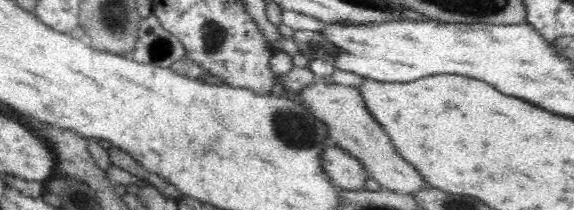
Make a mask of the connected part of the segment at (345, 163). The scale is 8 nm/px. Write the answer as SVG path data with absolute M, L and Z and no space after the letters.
M329 147L323 150L321 167L329 180L345 191L365 189L367 171L359 159L343 151L341 147Z

